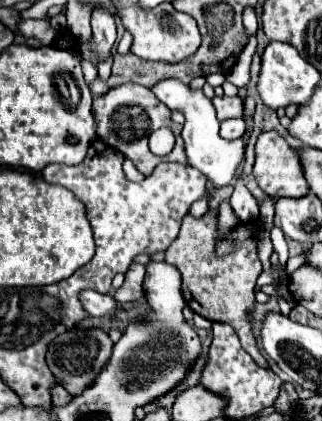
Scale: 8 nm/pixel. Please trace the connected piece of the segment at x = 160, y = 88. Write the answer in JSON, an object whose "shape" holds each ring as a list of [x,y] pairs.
{"shape":[[[163,80],[155,84],[153,94],[165,104],[165,100],[171,100],[171,108],[177,108],[185,114],[185,124],[183,124],[183,140],[185,140],[185,154],[187,154],[187,164],[195,170],[199,170],[209,184],[213,184],[215,190],[229,186],[231,180],[237,176],[237,168],[241,166],[245,158],[245,140],[247,136],[241,136],[237,140],[225,140],[219,136],[219,120],[215,116],[215,108],[209,98],[201,90],[193,92],[189,90],[187,84],[181,84],[179,80]]]}

